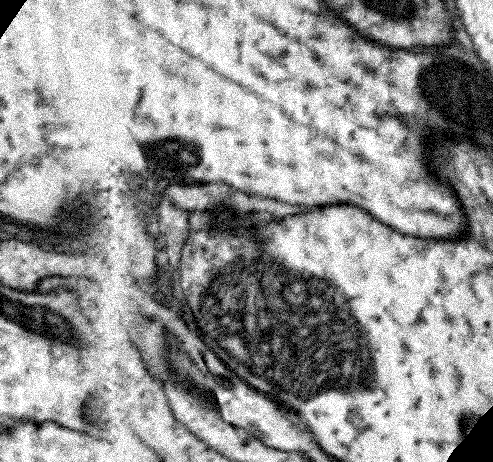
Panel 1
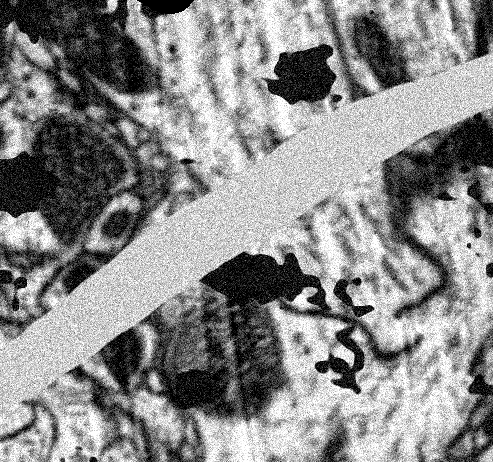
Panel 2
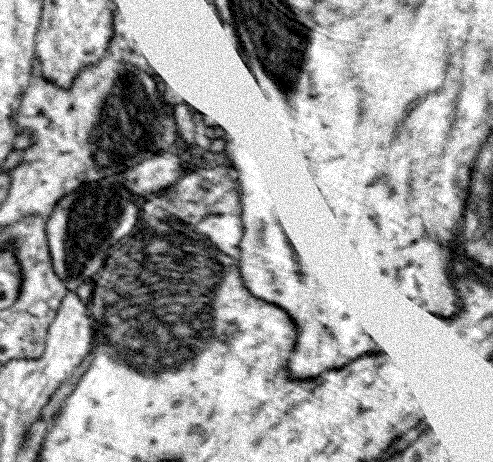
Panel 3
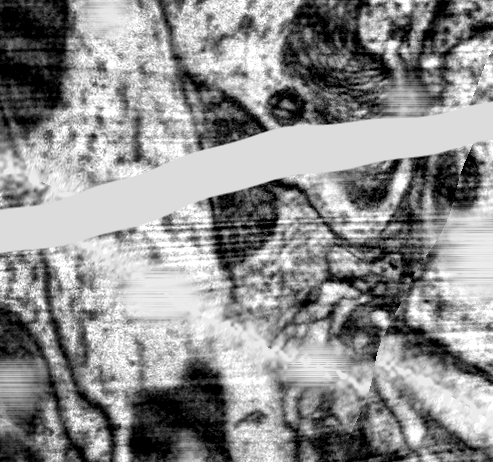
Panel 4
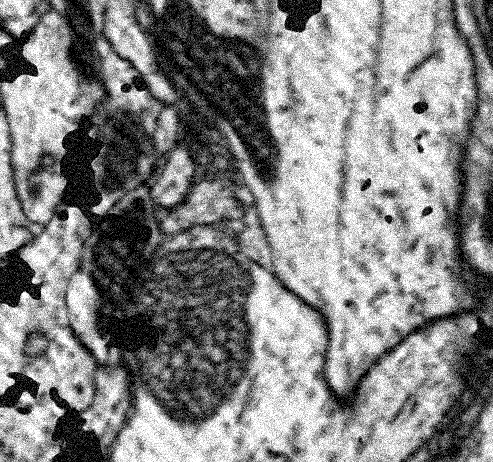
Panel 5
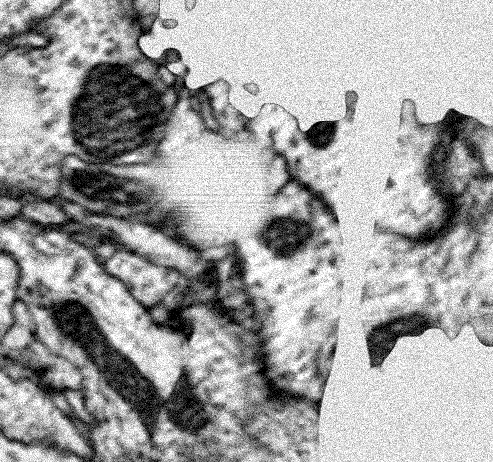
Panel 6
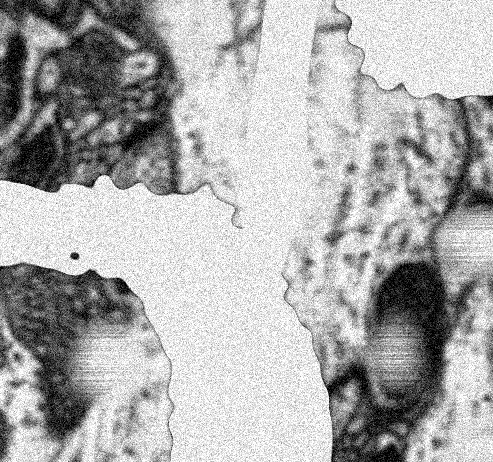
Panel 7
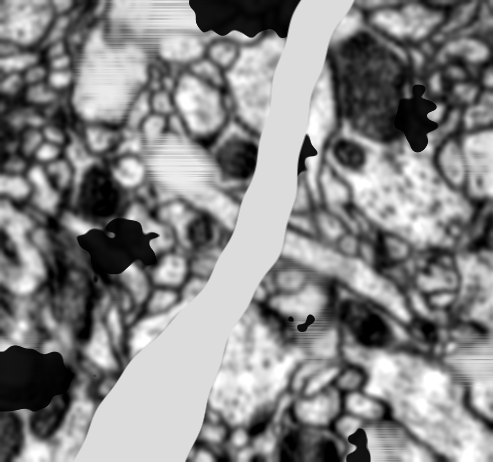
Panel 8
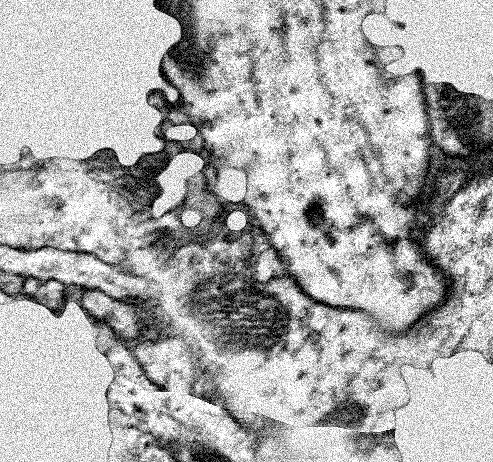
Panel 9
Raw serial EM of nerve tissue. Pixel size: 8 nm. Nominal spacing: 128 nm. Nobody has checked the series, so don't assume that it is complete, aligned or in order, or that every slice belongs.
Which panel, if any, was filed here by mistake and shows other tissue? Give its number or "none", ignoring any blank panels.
8

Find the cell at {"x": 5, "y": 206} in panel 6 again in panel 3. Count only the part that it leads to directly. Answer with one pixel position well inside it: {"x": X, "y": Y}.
{"x": 1, "y": 183}

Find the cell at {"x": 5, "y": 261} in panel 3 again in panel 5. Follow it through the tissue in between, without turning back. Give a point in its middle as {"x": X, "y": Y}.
{"x": 36, "y": 346}

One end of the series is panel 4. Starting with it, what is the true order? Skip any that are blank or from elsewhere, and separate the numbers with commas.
4, 7, 1, 5, 3, 2, 9, 6

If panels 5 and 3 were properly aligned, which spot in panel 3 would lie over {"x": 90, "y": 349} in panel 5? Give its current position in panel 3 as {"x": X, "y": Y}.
{"x": 50, "y": 302}

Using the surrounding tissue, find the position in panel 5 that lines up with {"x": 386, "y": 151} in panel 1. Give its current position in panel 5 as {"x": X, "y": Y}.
{"x": 382, "y": 337}

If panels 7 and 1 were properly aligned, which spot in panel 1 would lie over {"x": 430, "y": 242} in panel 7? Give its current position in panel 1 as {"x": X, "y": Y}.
{"x": 408, "y": 53}

